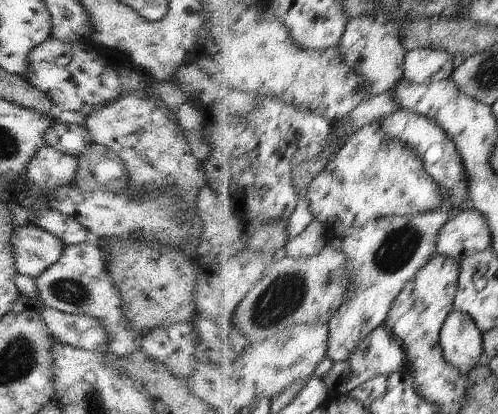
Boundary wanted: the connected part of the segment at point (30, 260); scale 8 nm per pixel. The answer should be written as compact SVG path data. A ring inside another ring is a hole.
M23 221L17 222L12 244L16 252L16 271L31 278L38 278L56 264L66 248L62 240L50 232Z

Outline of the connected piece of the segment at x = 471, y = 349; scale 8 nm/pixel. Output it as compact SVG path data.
M455 310L441 332L441 344L448 362L464 374L470 374L482 364L482 332L473 319L466 312Z

